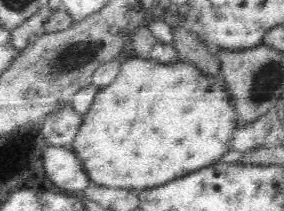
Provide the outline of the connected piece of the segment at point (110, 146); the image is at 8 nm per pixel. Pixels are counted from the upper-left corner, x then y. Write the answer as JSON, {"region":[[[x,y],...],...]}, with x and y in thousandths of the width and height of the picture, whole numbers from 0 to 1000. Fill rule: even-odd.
{"region":[[[472,265],[426,299],[419,351],[387,403],[349,422],[246,701],[292,773],[320,867],[359,891],[486,910],[577,882],[754,777],[810,716],[813,640],[831,607],[820,479],[782,379],[718,355],[690,308],[658,289],[556,303],[535,280]]]}

